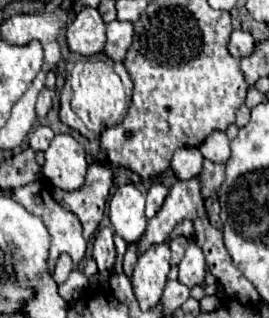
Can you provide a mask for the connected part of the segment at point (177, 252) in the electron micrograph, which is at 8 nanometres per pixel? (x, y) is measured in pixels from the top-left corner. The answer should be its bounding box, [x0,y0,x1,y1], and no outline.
[170,236,190,266]

